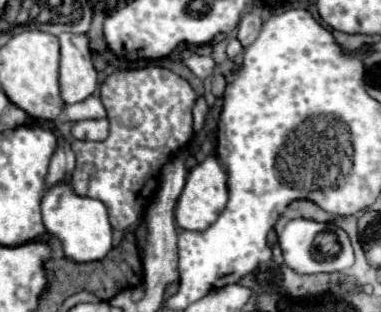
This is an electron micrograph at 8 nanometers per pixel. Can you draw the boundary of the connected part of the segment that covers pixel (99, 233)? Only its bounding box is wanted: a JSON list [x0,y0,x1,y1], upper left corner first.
[41,181,113,263]

